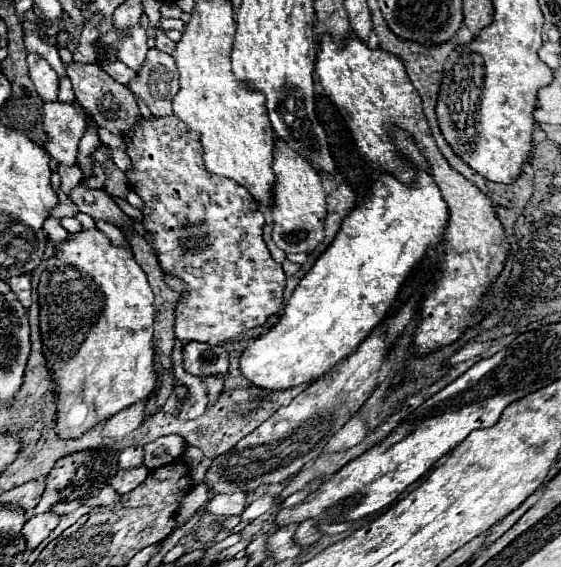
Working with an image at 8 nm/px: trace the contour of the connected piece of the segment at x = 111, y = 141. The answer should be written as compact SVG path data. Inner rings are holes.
M99 128L98 136L100 141L110 148L119 148L126 151L126 145L121 136L110 133L104 128Z

